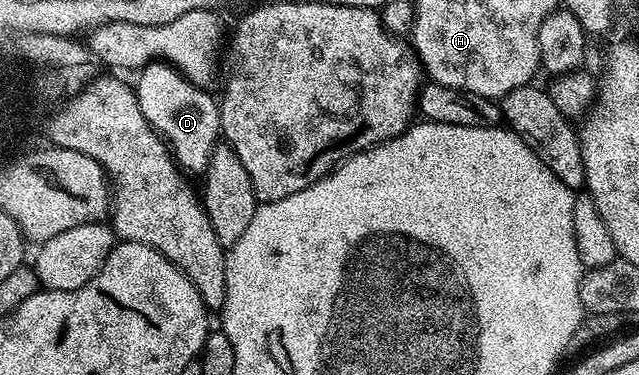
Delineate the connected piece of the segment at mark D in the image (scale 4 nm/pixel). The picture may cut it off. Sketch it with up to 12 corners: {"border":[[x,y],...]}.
{"border":[[170,63],[137,71],[144,120],[183,171],[201,175],[220,144],[209,89]]}

